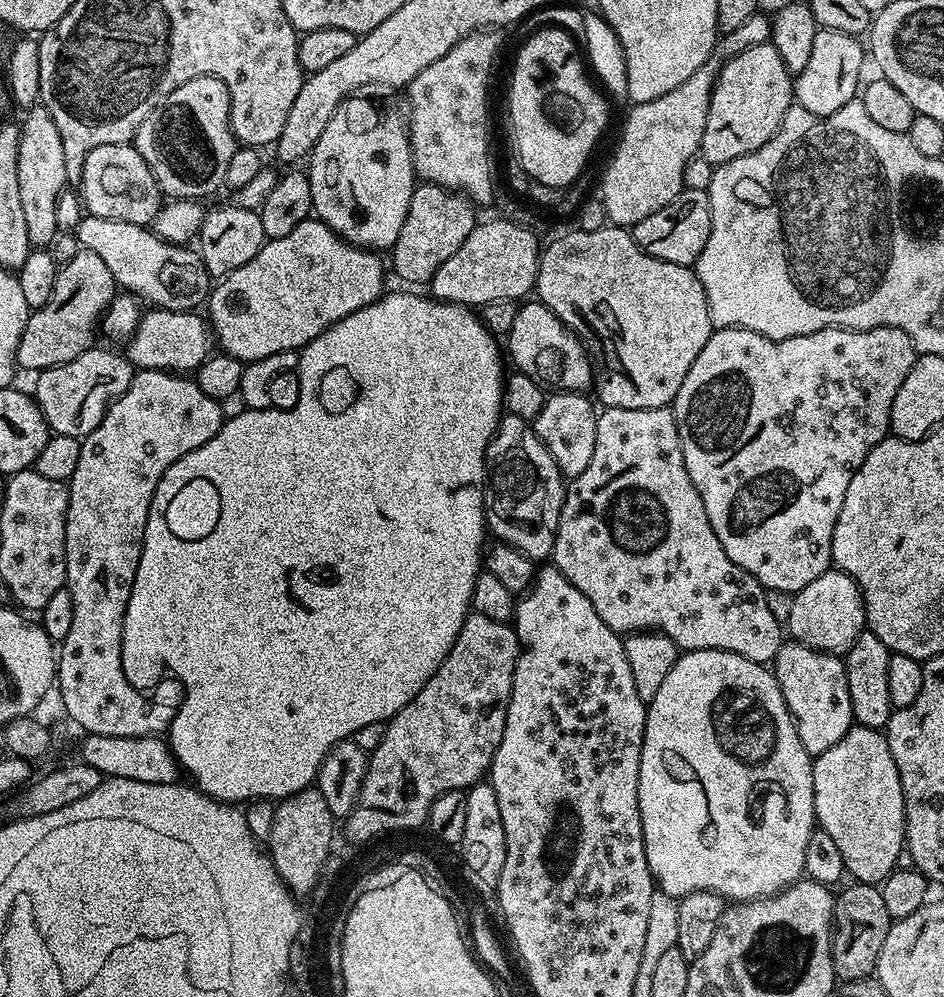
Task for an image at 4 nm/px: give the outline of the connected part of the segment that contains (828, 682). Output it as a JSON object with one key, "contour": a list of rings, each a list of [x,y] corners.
{"contour":[[[784,642],[776,655],[774,671],[782,698],[796,722],[798,738],[802,738],[802,746],[806,746],[809,756],[815,758],[830,750],[834,742],[838,742],[854,727],[850,686],[841,657],[816,652],[805,644]]]}

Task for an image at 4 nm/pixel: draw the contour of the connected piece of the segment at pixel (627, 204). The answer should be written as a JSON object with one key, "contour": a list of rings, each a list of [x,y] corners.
{"contour":[[[758,10],[743,26],[738,26],[738,30],[723,33],[717,39],[710,59],[698,66],[698,70],[694,70],[682,86],[674,86],[674,90],[662,94],[662,98],[629,107],[628,117],[624,120],[624,133],[616,144],[616,153],[604,172],[604,181],[598,192],[613,225],[631,226],[642,222],[642,218],[650,218],[650,214],[674,202],[676,195],[684,191],[688,163],[697,159],[702,130],[706,130],[706,114],[712,88],[716,85],[716,75],[729,56],[750,50],[750,46],[767,44],[771,38],[772,21]]]}

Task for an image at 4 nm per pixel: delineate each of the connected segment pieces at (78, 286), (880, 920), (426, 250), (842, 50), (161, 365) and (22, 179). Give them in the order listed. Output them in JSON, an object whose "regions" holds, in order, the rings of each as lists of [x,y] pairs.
{"regions":[[[[81,247],[68,261],[59,265],[54,278],[54,291],[46,306],[35,309],[29,315],[18,342],[16,362],[21,369],[29,368],[32,374],[39,374],[55,364],[65,364],[98,340],[100,321],[110,302],[118,294],[118,285],[110,269],[94,252]]],[[[859,882],[849,885],[849,888],[841,887],[841,892],[836,896],[832,934],[832,965],[841,981],[875,973],[878,950],[882,950],[882,942],[886,942],[886,934],[893,922],[890,913],[886,911],[886,901],[882,898],[877,885]]],[[[417,183],[410,198],[410,210],[406,210],[406,222],[402,222],[402,230],[398,230],[398,238],[390,250],[391,271],[393,268],[397,278],[408,283],[405,285],[427,285],[438,268],[457,253],[476,227],[478,217],[475,211],[472,201],[459,192],[451,192],[437,184]]],[[[817,27],[814,34],[814,46],[810,53],[810,59],[806,61],[806,67],[794,76],[794,100],[802,110],[810,110],[815,116],[829,116],[834,110],[842,110],[846,102],[857,99],[858,89],[861,87],[860,71],[864,68],[864,56],[866,60],[866,48],[860,45],[861,41],[850,34],[842,34],[842,30],[830,30]]],[[[152,308],[141,315],[135,333],[126,346],[126,355],[133,367],[144,371],[160,371],[186,374],[195,371],[211,355],[212,332],[203,315],[195,311],[168,311]]],[[[43,106],[27,109],[23,116],[18,142],[18,183],[22,207],[26,214],[26,226],[30,230],[30,242],[33,246],[48,246],[58,235],[58,217],[54,210],[58,210],[58,198],[69,183],[66,178],[66,154],[62,154],[62,134],[58,134],[54,118],[50,118]]]]}

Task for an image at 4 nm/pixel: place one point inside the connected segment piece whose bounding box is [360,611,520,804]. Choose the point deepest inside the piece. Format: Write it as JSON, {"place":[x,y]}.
{"place":[444,740]}

